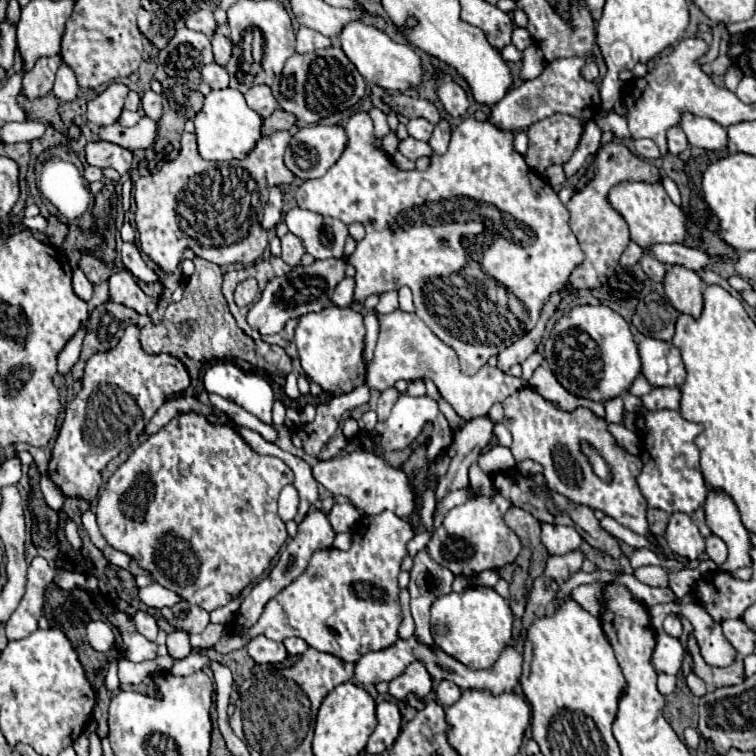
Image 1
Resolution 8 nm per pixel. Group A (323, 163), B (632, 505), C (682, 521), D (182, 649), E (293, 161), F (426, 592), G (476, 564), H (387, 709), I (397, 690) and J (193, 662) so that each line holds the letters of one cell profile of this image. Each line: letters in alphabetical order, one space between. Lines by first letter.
A E
B
C
D
F
G
H
I
J

